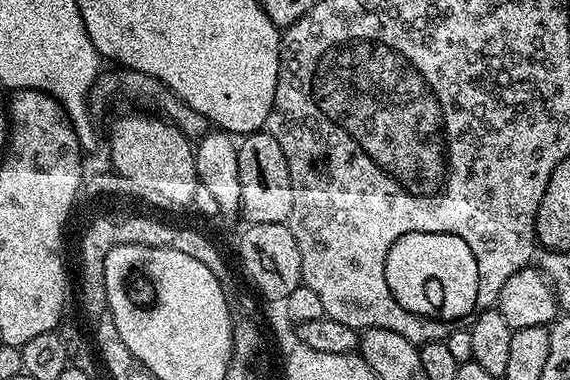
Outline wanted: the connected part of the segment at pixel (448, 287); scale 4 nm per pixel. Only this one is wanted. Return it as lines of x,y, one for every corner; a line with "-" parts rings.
407,236
403,238
389,256
389,282
397,292
399,300
425,316
433,316
427,320
433,326
443,326
443,340
451,331
462,324
472,323
478,314
485,311
481,307
481,260
469,252
467,242
457,236

